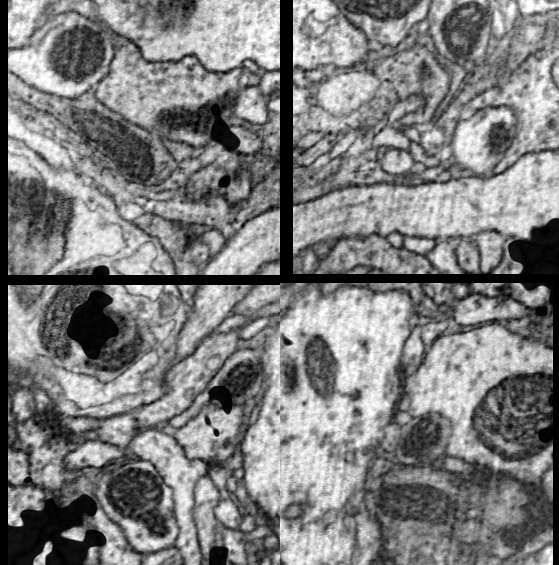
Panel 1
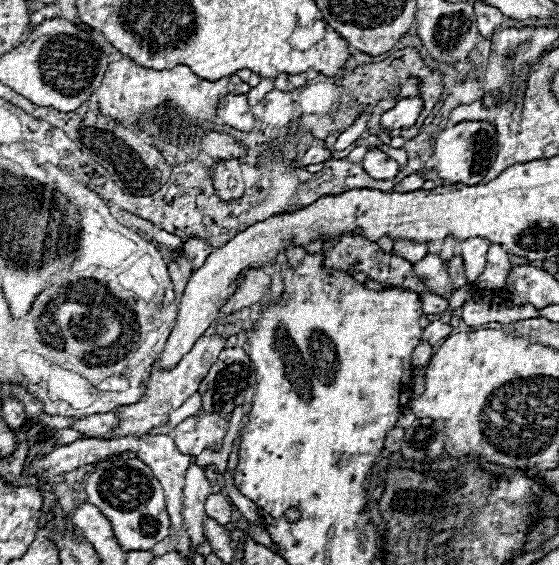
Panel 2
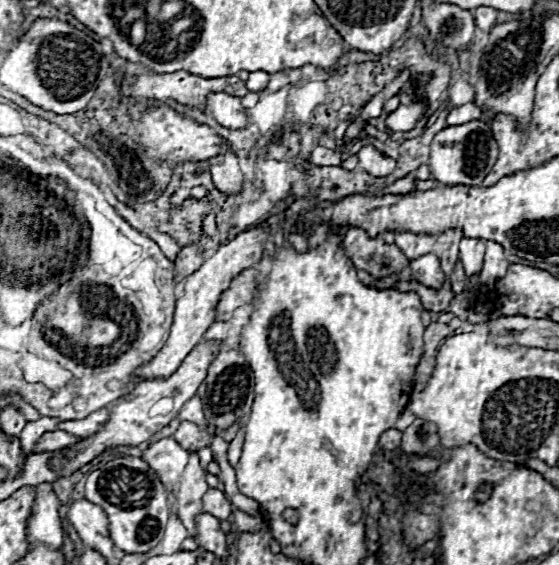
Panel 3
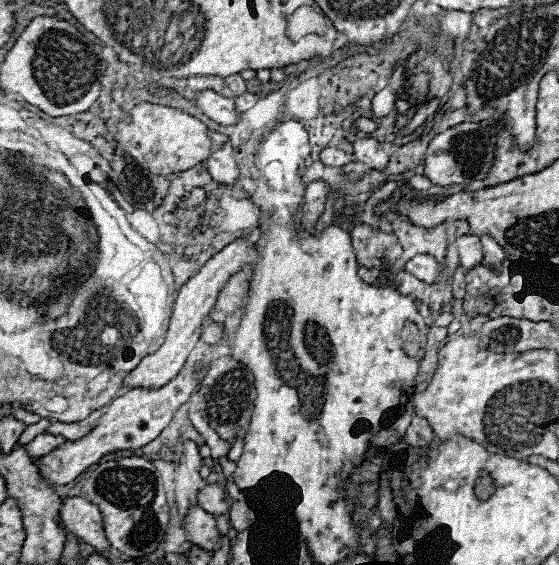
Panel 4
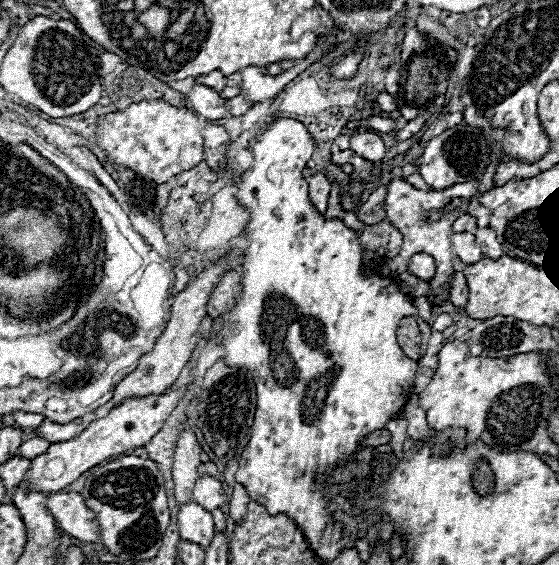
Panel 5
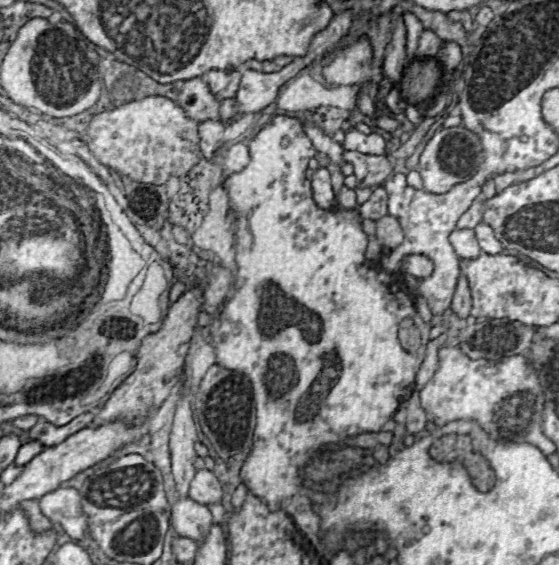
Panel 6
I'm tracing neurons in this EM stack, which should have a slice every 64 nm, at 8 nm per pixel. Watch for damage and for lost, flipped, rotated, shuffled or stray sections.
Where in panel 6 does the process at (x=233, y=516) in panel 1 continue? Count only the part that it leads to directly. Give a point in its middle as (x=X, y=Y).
(x=205, y=488)

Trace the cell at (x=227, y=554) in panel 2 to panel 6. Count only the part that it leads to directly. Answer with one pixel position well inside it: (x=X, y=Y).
(x=191, y=520)

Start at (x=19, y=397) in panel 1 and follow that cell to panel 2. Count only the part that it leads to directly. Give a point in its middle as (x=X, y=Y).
(x=13, y=410)

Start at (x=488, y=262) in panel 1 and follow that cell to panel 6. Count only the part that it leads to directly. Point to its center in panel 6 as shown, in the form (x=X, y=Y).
(x=465, y=245)

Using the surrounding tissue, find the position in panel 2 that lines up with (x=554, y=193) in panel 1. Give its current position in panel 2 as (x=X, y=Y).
(x=541, y=202)

